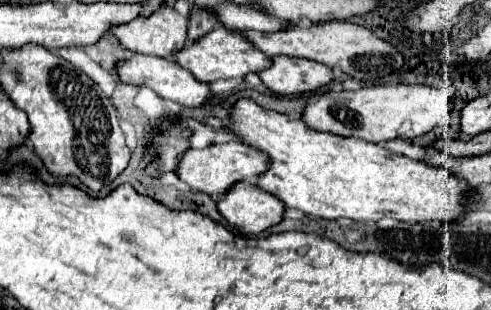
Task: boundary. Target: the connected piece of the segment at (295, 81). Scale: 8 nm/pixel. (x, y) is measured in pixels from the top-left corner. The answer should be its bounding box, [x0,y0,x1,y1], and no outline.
[259,56,333,96]

